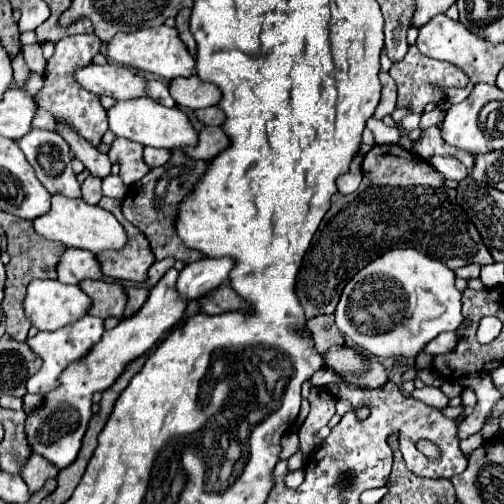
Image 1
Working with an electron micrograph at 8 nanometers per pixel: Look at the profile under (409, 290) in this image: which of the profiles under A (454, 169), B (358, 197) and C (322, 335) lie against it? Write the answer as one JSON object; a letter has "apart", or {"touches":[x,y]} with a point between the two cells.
{"A":"apart","B":{"touches":[383,253]},"C":{"touches":[338,328]}}

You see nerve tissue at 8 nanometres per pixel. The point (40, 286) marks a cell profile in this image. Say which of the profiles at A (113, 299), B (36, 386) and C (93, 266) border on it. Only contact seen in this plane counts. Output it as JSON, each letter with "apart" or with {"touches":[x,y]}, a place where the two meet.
{"A":{"touches":[86,295]},"B":{"touches":[64,326]},"C":{"touches":[65,283]}}

